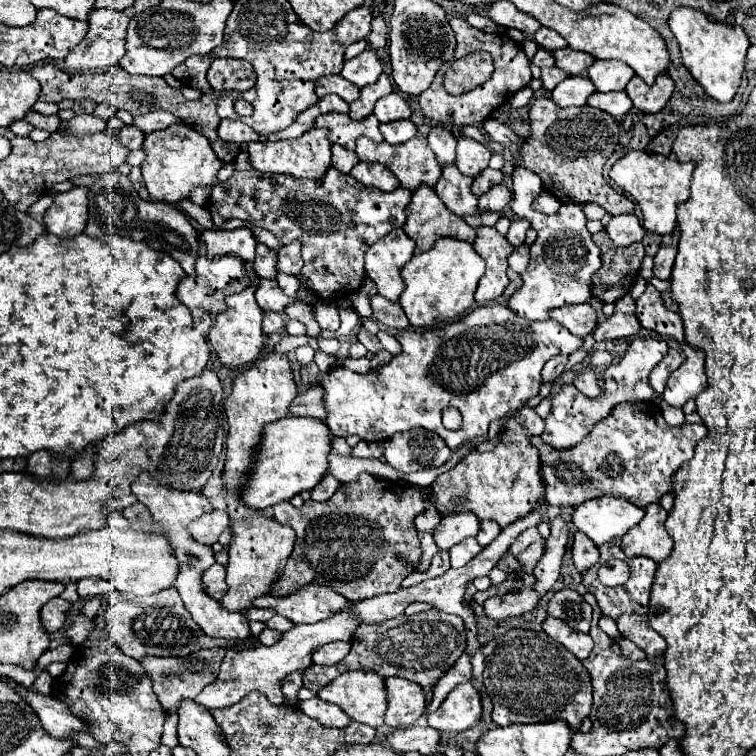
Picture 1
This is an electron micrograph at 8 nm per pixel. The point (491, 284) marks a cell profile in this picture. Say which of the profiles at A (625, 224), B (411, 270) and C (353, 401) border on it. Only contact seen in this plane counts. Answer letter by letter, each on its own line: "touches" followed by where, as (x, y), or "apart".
A: apart
B: touches (482, 275)
C: touches (485, 304)

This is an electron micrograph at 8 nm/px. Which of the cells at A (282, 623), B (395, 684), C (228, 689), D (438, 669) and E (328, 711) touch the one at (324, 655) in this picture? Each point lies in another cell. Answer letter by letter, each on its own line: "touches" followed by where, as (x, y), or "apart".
A: apart
B: apart
C: touches (327, 643)
D: touches (338, 661)
E: apart

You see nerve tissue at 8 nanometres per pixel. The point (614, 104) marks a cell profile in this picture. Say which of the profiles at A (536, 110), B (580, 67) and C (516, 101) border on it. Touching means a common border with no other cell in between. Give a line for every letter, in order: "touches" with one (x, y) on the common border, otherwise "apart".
A: touches (604, 111)
B: apart
C: apart

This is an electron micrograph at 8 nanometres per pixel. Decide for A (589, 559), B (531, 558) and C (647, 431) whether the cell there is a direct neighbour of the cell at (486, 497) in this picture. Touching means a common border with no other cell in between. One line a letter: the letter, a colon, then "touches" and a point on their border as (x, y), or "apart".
A: apart
B: apart
C: touches (540, 462)

